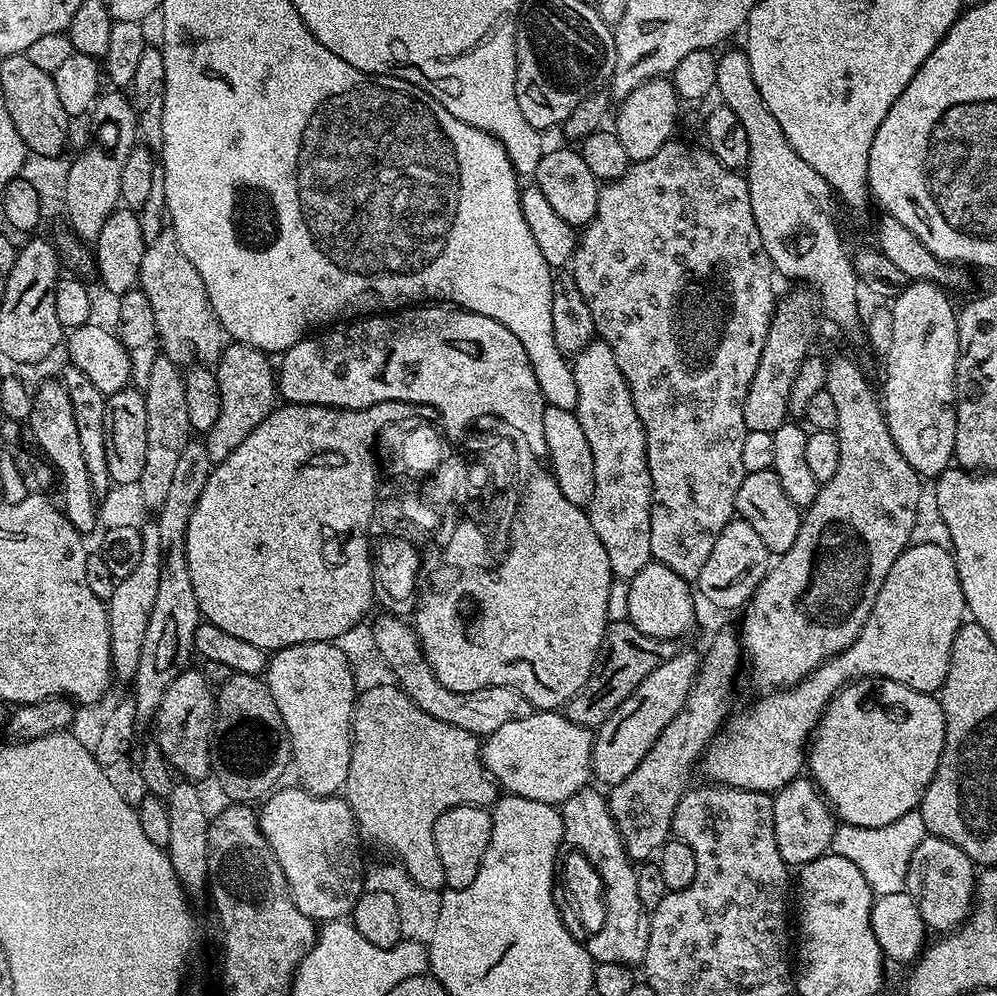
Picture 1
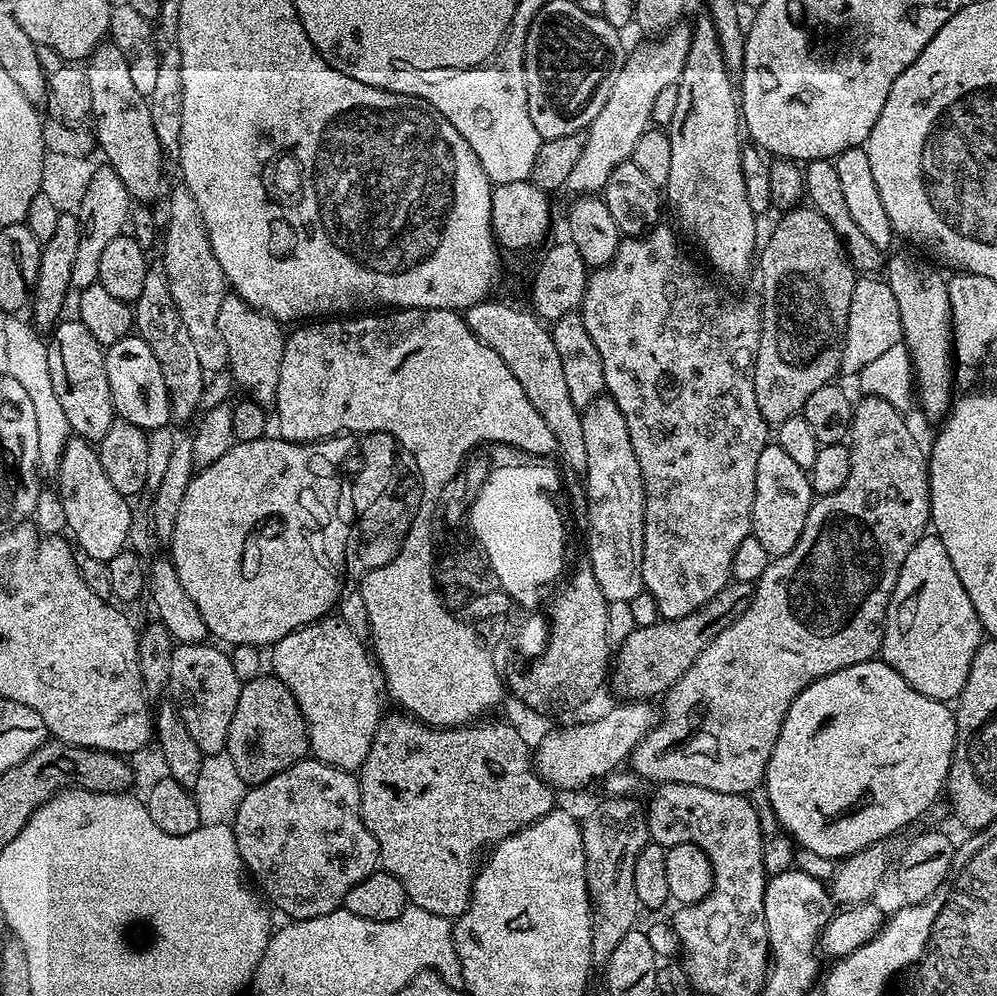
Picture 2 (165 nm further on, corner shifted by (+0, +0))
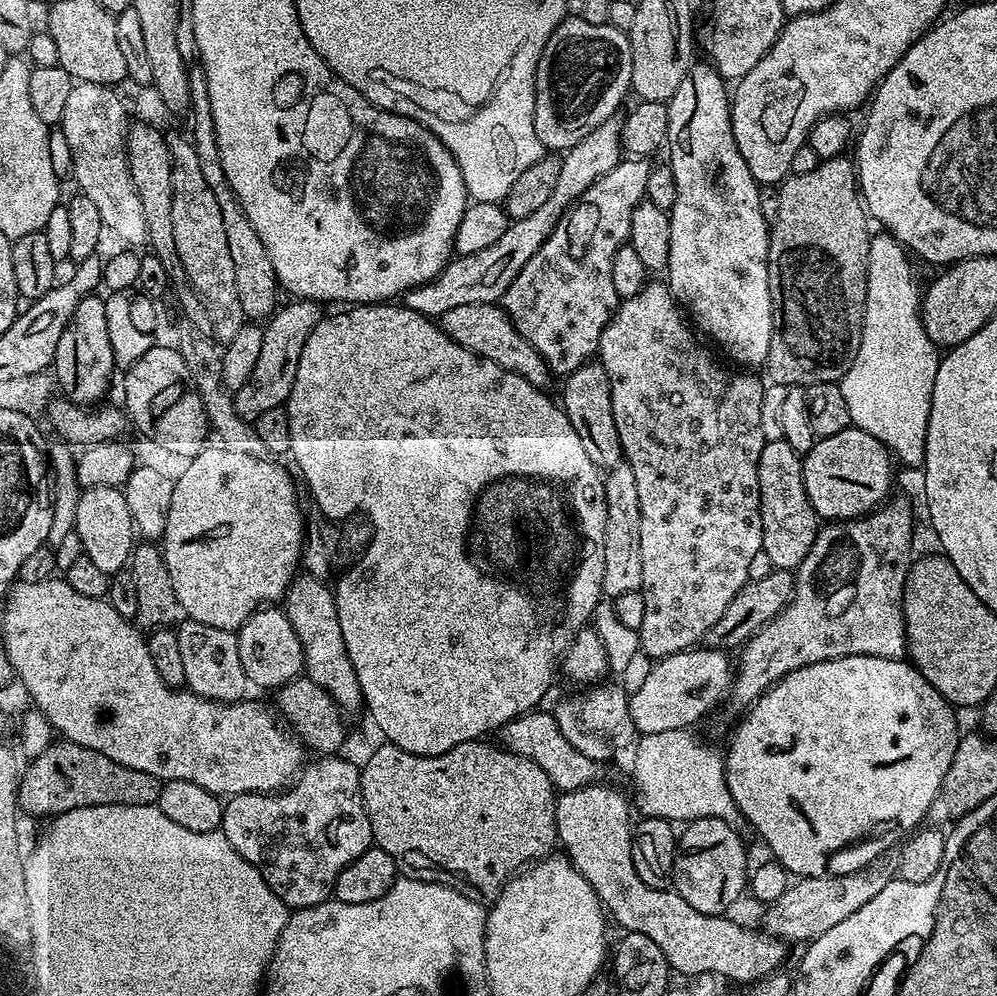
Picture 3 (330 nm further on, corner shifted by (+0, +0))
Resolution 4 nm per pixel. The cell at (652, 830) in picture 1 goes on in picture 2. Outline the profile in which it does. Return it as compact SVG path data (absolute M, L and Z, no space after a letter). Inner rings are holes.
M632 796L604 798L601 804L593 806L588 817L583 817L580 833L584 847L584 873L588 879L588 899L592 901L592 963L603 966L607 964L610 954L614 954L614 946L618 946L618 942L622 942L622 938L637 927L636 915L642 912L638 893L634 890L634 862L650 842L645 805L641 801L639 804Z

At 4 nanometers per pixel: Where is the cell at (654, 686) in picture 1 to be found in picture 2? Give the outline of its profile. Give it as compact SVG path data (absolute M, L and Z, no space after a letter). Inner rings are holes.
M865 395L864 400L855 401L856 409L852 419L852 430L850 433L850 474L846 482L838 490L830 494L813 499L812 509L806 518L806 526L802 526L802 538L790 550L790 554L777 556L769 559L766 570L762 578L756 581L752 594L750 606L741 616L678 678L678 682L669 688L663 697L664 712L659 713L658 722L644 735L642 742L638 742L632 750L630 757L631 771L635 772L641 781L653 780L653 785L661 784L693 784L694 786L706 786L706 790L718 790L718 794L738 794L743 796L751 794L756 788L764 783L764 775L770 762L770 754L774 754L774 742L778 742L778 734L782 730L782 722L798 694L806 690L818 678L826 678L826 674L834 674L838 670L846 670L846 666L861 664L873 659L880 651L880 643L884 637L884 623L886 622L886 610L892 597L894 586L898 582L898 574L902 570L902 562L906 562L906 554L914 550L914 546L929 531L932 518L932 507L930 506L930 482L928 481L928 456L920 449L920 444L916 441L916 436L912 433L910 425L904 421L905 413L901 409L890 406L877 396Z

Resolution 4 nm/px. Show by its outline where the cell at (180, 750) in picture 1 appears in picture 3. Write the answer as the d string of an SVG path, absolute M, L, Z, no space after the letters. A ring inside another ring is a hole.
M185 619L175 633L182 652L187 691L207 700L219 700L221 704L245 699L247 692L244 691L249 691L250 685L242 670L242 658L238 658L236 632L218 630L218 626L206 626L202 622Z

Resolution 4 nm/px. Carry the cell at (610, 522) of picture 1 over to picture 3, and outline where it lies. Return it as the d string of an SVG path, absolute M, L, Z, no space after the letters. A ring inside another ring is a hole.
M627 462L614 465L604 476L606 490L606 538L604 557L606 574L602 574L604 596L615 598L622 594L641 591L642 550L640 549L640 527L642 514L638 506L638 485L634 482L634 470Z

